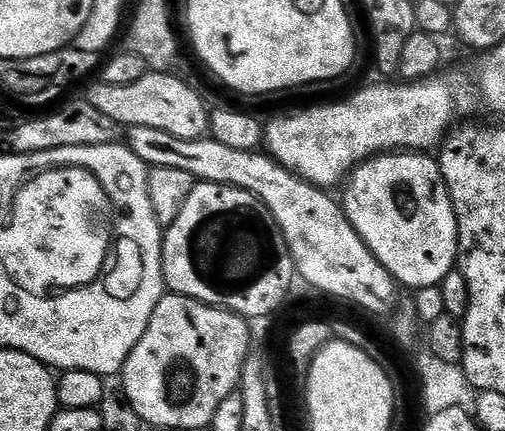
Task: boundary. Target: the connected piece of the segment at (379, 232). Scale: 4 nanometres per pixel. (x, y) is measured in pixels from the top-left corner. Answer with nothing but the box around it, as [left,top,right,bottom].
[341,152,455,289]

